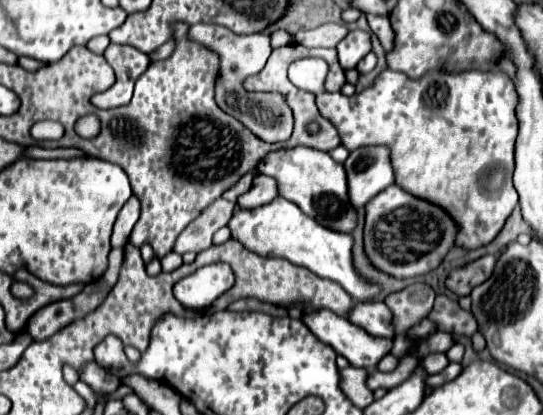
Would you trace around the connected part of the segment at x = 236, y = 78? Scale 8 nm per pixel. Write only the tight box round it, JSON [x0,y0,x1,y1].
[187,24,293,142]

